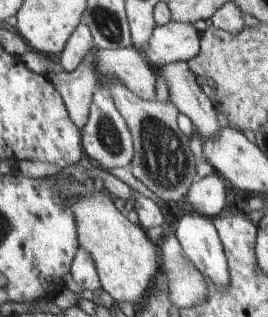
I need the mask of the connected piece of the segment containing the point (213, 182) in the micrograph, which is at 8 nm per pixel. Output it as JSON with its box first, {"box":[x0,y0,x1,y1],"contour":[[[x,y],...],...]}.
{"box":[186,172,229,219],"contour":[[[216,172],[200,178],[189,190],[186,200],[192,205],[193,212],[202,213],[213,219],[226,207],[229,184]]]}

